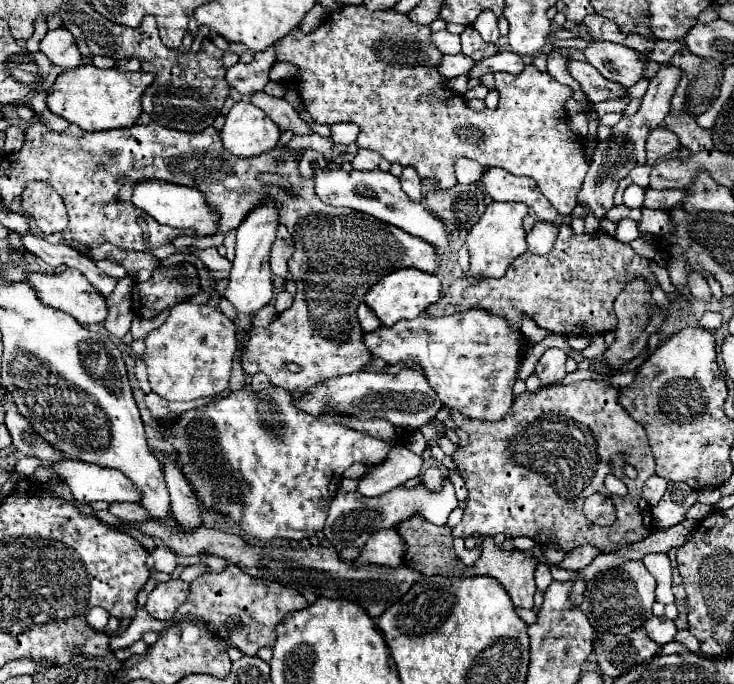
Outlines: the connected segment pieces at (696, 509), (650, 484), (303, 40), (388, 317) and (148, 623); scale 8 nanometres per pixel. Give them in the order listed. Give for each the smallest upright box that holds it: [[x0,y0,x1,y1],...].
[[685,502,713,521],[642,475,668,505],[274,5,588,217],[364,269,440,327],[110,609,174,651]]

